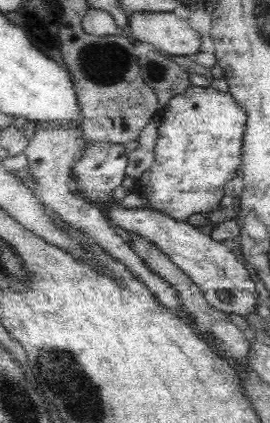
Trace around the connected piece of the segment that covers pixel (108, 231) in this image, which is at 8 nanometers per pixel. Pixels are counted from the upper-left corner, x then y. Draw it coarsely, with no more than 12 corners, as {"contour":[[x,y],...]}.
{"contour":[[38,125],[23,173],[41,202],[187,323],[182,298],[68,187],[77,127]]}

